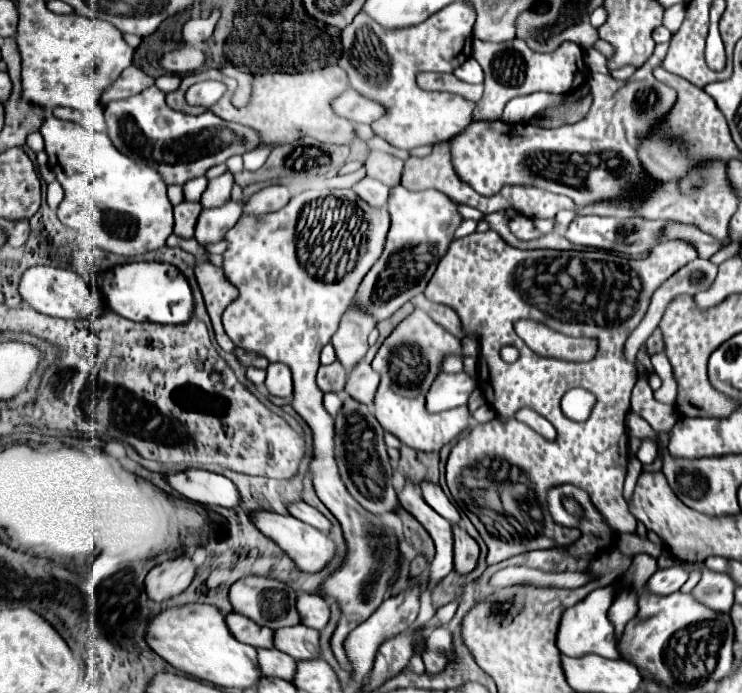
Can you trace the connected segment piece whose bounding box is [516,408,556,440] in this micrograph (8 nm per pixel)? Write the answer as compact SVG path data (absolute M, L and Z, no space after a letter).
M522 408L518 414L516 414L516 418L520 420L520 422L524 422L526 426L530 426L534 432L538 432L540 436L544 436L546 440L554 440L556 438L556 430L554 430L554 426L544 418L544 416L540 416L538 412L534 412L534 410L530 410L530 408Z

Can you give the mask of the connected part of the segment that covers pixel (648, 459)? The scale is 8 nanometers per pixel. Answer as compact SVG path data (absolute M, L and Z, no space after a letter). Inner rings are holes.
M644 440L642 446L640 446L640 450L638 450L638 460L642 464L652 464L656 460L656 454L658 454L658 450L656 450L654 442L652 440Z

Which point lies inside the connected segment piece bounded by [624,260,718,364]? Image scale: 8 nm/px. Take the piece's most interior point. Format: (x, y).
(698, 275)

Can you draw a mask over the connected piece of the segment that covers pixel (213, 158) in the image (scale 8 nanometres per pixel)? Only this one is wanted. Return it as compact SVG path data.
M150 86L136 96L108 102L104 116L112 144L124 156L158 168L168 186L204 176L210 166L224 164L230 156L264 146L262 138L258 138L258 132L252 132L252 128L220 120L212 112L204 112L200 116L176 112L168 108L164 98L166 94L162 90Z

